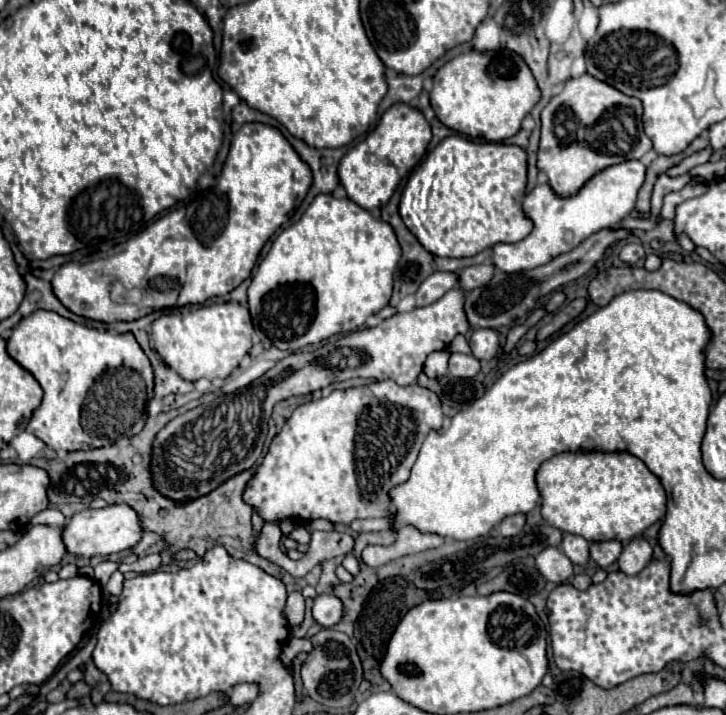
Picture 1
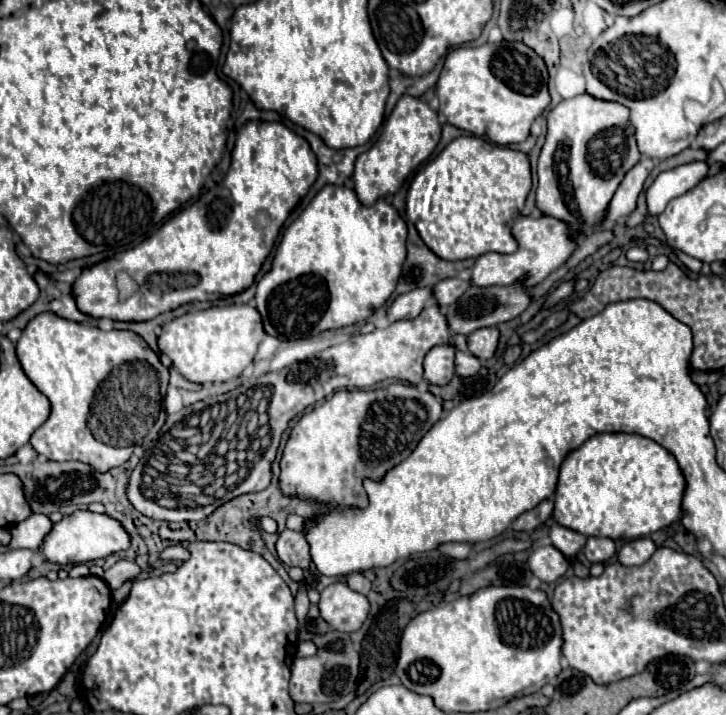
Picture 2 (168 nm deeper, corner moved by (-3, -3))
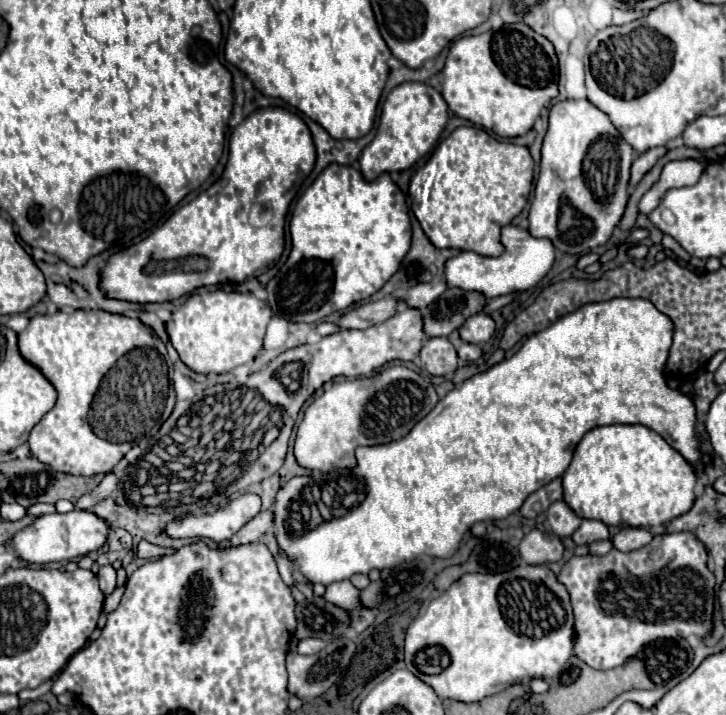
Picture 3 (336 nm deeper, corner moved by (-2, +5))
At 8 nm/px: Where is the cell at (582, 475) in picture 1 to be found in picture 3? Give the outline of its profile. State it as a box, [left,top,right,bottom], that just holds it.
[562,424,696,528]

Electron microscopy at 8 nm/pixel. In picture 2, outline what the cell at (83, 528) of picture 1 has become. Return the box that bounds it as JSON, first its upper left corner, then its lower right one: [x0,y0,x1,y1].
[39,510,129,564]

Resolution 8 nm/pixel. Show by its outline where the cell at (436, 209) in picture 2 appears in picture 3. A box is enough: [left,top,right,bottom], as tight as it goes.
[410,126,534,256]

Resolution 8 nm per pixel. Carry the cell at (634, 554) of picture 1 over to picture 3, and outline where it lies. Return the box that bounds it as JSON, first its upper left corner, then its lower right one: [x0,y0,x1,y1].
[612,528,652,552]

